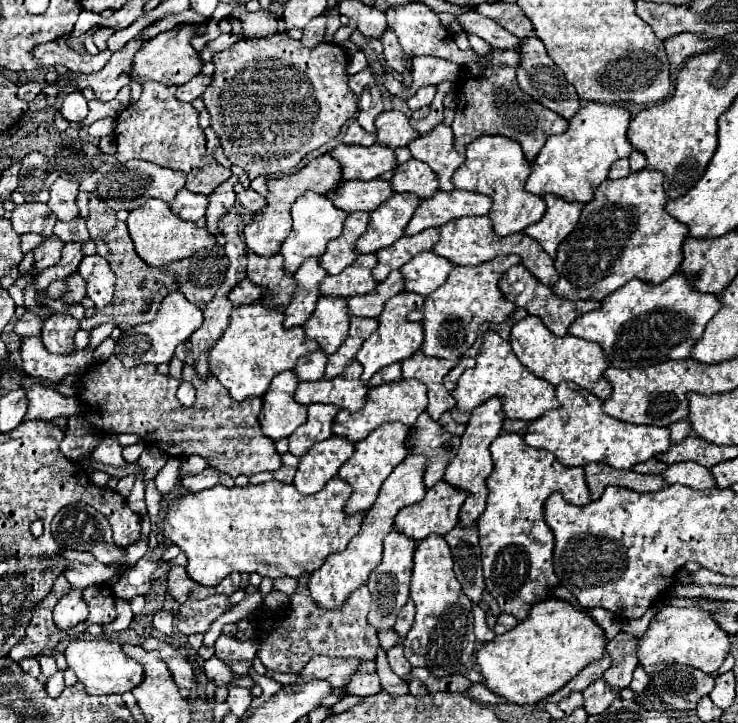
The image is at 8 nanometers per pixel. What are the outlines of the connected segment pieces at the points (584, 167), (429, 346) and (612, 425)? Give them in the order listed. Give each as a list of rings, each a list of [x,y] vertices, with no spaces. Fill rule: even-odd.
[[[588,102],[570,120],[570,128],[546,140],[540,154],[532,162],[532,172],[526,180],[526,192],[544,196],[554,194],[566,202],[588,204],[594,198],[594,190],[608,178],[610,166],[632,154],[632,146],[626,138],[630,124],[630,112],[616,104]]]
[[[516,254],[492,258],[478,266],[454,266],[448,280],[424,298],[424,306],[408,314],[408,320],[420,322],[424,328],[420,352],[424,356],[458,362],[474,344],[474,338],[484,322],[504,322],[516,310],[516,304],[502,296],[498,280],[514,264],[520,264],[520,256]]]
[[[564,382],[556,386],[556,396],[560,400],[560,408],[544,412],[544,416],[530,422],[528,432],[524,436],[524,444],[552,452],[556,460],[564,466],[584,466],[588,462],[604,462],[610,464],[612,468],[628,470],[634,464],[646,462],[658,452],[668,452],[670,448],[668,428],[636,426],[606,416],[602,412],[602,400],[590,392],[584,392]]]

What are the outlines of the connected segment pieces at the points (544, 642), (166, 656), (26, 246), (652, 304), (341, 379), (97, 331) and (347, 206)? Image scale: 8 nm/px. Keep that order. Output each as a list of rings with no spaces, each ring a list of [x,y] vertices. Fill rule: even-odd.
[[[558,598],[532,606],[528,618],[514,630],[496,636],[476,652],[476,662],[486,678],[486,686],[508,702],[532,706],[566,686],[590,662],[606,654],[606,636],[586,610]]]
[[[148,638],[148,640],[144,640],[142,648],[160,652],[160,658],[168,664],[168,668],[174,676],[174,682],[180,688],[188,688],[188,690],[196,688],[198,682],[196,682],[196,674],[194,674],[192,664],[172,644],[168,644],[166,640],[160,640],[160,638]]]
[[[22,234],[22,252],[30,252],[38,246],[44,244],[44,236],[36,236],[36,234]]]
[[[680,272],[658,286],[630,280],[626,286],[606,296],[600,308],[578,316],[572,322],[572,328],[568,328],[568,334],[600,344],[614,368],[646,368],[666,360],[688,358],[692,344],[704,334],[706,324],[720,306],[716,296],[696,292]]]
[[[352,360],[344,372],[332,380],[316,380],[316,382],[300,382],[294,400],[308,406],[314,402],[320,404],[334,404],[342,410],[356,412],[364,406],[366,402],[366,392],[368,386],[362,384],[362,366]]]
[[[108,322],[94,328],[94,330],[90,332],[90,344],[88,344],[88,346],[90,346],[90,348],[96,348],[102,340],[106,340],[106,338],[110,336],[110,332],[112,332],[115,327],[116,324],[114,324],[114,322]]]
[[[346,180],[340,188],[336,188],[336,192],[332,192],[332,204],[336,204],[336,208],[344,210],[346,214],[350,212],[372,212],[376,210],[380,204],[384,204],[390,196],[392,196],[392,188],[388,180]]]

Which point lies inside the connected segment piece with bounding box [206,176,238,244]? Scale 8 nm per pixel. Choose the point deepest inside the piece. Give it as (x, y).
(223, 200)

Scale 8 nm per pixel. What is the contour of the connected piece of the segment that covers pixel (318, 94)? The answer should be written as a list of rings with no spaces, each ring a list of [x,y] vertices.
[[[282,32],[264,38],[242,38],[232,48],[216,52],[212,62],[212,84],[208,84],[200,98],[210,114],[210,128],[218,134],[226,158],[234,166],[240,166],[250,180],[262,174],[290,172],[308,152],[334,140],[358,110],[356,94],[348,88],[348,52],[336,44],[322,42],[310,50]]]

